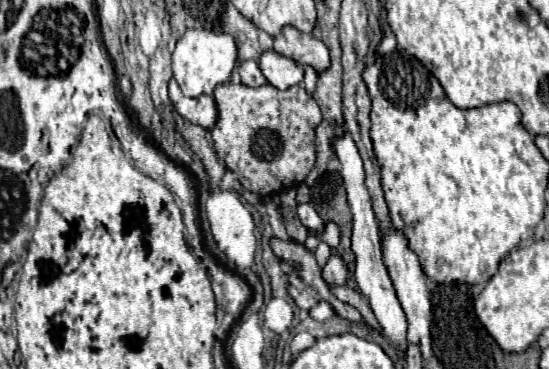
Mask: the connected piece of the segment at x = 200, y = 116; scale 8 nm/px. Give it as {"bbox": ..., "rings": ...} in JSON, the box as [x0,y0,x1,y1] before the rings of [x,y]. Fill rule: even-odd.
{"bbox":[170,80,218,130],"rings":[[[170,80],[170,100],[180,116],[190,120],[192,124],[198,124],[206,130],[214,128],[218,120],[218,108],[216,100],[212,96],[200,96],[200,98],[186,98],[176,84],[176,80]]]}

